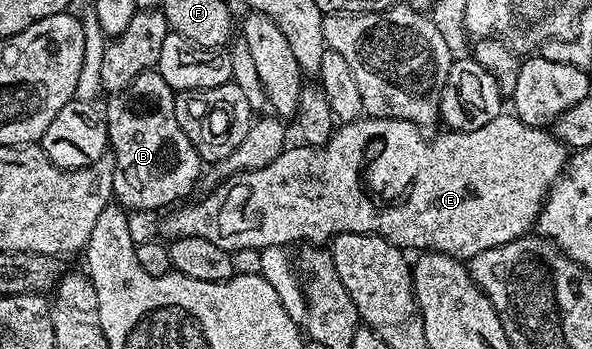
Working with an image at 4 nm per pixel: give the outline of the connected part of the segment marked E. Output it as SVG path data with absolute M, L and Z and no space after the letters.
M503 112L500 117L496 120L492 120L489 124L484 124L484 128L476 128L475 130L463 130L461 132L445 132L439 138L430 138L426 139L421 129L415 126L414 123L409 122L408 120L400 120L399 118L372 118L369 116L363 116L358 119L356 122L347 122L345 124L339 125L335 129L334 135L326 141L325 146L319 148L316 146L307 146L305 144L294 144L287 145L286 149L283 150L282 154L272 160L272 164L268 164L264 168L259 170L243 170L240 174L234 174L232 177L226 179L226 181L221 182L219 186L215 186L213 190L209 191L199 202L191 201L189 204L179 205L177 208L171 209L169 212L163 213L162 218L162 234L161 237L166 240L173 240L176 238L183 238L184 236L200 236L204 240L208 240L212 244L216 244L220 248L231 252L237 252L239 250L258 250L264 251L273 246L280 246L283 248L290 248L290 245L293 242L298 242L297 244L326 244L331 241L333 235L336 234L379 234L384 240L388 240L394 246L397 246L399 250L403 252L433 252L436 254L450 254L456 259L459 260L469 260L474 258L480 252L488 252L492 248L497 246L503 246L509 242L517 242L519 240L525 239L527 235L535 229L536 223L538 221L538 214L542 210L542 205L546 203L546 196L550 193L551 186L558 181L558 177L562 175L562 171L565 170L566 164L568 161L568 148L561 142L559 138L554 137L553 133L549 129L539 128L537 126L529 126L524 124L517 118L513 113Z

